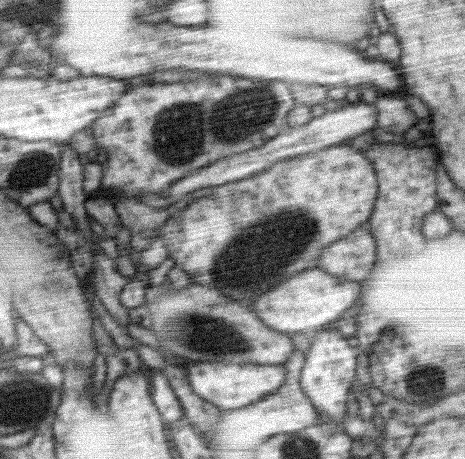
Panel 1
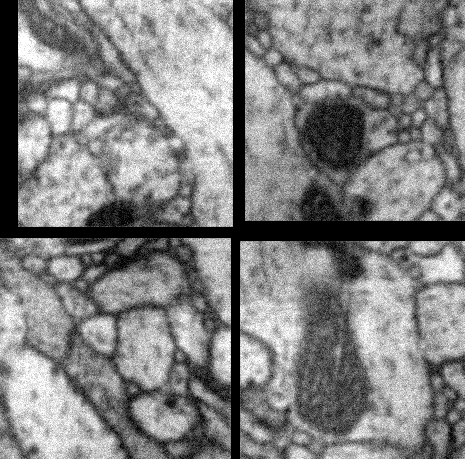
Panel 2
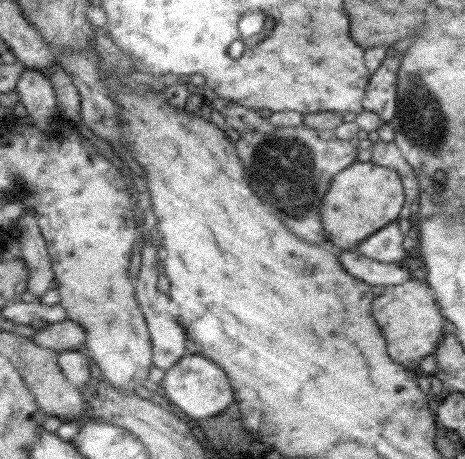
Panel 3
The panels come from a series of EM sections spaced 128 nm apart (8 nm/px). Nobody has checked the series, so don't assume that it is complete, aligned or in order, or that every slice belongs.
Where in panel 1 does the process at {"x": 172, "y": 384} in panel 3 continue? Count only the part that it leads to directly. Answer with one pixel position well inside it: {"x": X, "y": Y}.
{"x": 310, "y": 301}

